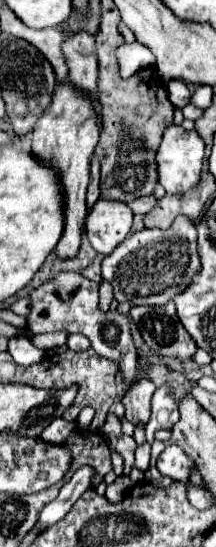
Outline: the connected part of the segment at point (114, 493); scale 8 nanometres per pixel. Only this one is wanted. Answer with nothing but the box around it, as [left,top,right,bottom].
[106,477,134,501]

